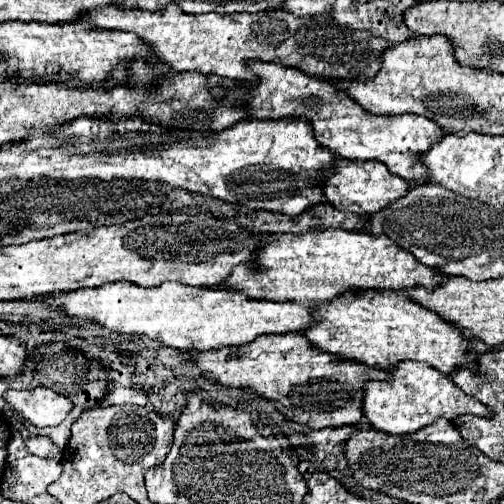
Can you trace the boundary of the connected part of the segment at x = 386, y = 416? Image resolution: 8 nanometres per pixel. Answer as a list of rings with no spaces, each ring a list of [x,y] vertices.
[[[403,360],[401,364],[395,364],[393,370],[389,370],[389,380],[369,380],[363,388],[363,416],[373,428],[387,434],[409,434],[437,418],[455,420],[461,414],[491,416],[491,410],[475,398],[467,396],[445,374],[421,362]]]

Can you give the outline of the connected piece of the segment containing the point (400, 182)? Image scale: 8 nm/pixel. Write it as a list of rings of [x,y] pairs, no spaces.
[[[337,158],[333,162],[333,170],[327,172],[321,190],[323,198],[327,204],[335,206],[337,210],[343,212],[355,212],[355,214],[373,214],[379,212],[381,208],[393,204],[397,198],[405,196],[409,184],[407,180],[393,176],[389,168],[381,162],[361,162],[361,160],[347,160],[347,158]]]

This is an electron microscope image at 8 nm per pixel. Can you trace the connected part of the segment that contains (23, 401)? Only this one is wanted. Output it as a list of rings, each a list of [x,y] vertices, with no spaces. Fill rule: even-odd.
[[[37,386],[33,390],[7,390],[3,400],[37,428],[61,424],[73,408],[69,398],[45,386]]]

